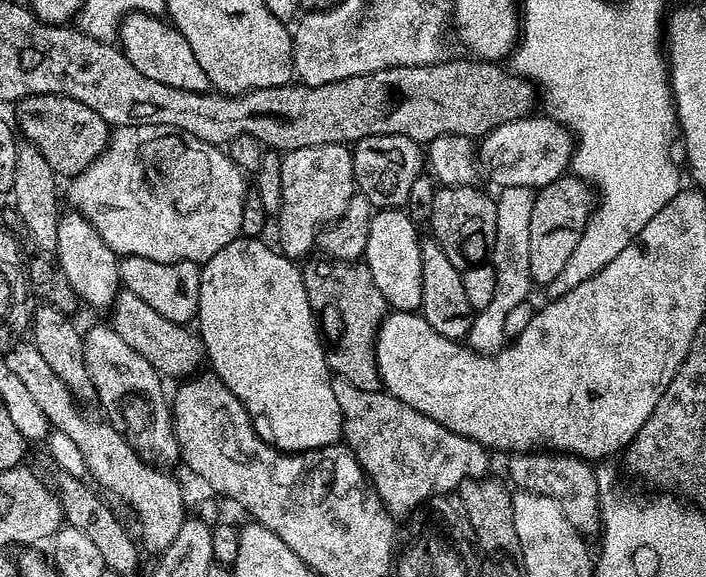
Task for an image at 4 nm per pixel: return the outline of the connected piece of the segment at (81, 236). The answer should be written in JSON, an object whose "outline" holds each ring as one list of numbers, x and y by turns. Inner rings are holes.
{"outline":[[68,210,61,215,54,260,69,280,69,285,74,286,74,294,81,302,92,308,111,309,117,294,122,291,120,260,81,212]]}

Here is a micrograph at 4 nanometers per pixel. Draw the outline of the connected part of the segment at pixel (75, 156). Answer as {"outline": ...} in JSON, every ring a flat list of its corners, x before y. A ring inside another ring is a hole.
{"outline":[[34,94,16,105,14,124,19,135,33,144,60,178,71,178,86,170,108,147,110,125,90,106,82,106,69,96]]}

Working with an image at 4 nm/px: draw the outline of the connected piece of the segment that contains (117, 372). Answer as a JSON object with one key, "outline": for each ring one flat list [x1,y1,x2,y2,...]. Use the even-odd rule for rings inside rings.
{"outline":[[107,323,96,324,89,332,83,333,86,370,90,370,90,382,94,382,94,390,96,391,96,400,103,415,109,424,114,426,114,430,118,430,118,434,122,434,122,438,126,438,126,442,135,450,141,458,148,464,154,464,158,468,165,470,171,469,171,464,179,465,180,447,178,446,178,438,176,431,172,429,172,410,169,401,164,400,164,388,162,377,159,372,154,370,154,366,150,366,150,362,146,362,146,358,142,358,142,354,138,354,138,350,134,350,134,346,129,346,122,334,118,334]]}

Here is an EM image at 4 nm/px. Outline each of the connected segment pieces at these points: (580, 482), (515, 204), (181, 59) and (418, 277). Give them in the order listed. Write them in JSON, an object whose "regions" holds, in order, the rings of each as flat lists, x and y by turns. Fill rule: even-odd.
{"regions":[[[552,450,521,452,513,455,508,464,507,479,519,491,542,494,546,498,554,498,558,506,562,506,562,514,566,514,566,522,574,526,585,538,599,537,600,526,600,491,596,481,596,468,579,456,557,454]],[[510,186,499,189,495,201,498,210,498,234,494,236,490,263,496,272,498,286,494,289,494,299,490,306,473,315,472,329,466,337,467,347,481,354,495,354,505,347,506,314,510,314,514,306,525,303,529,299,528,291,533,291,534,288,530,278,530,214,534,214,536,192,531,188]],[[130,12,120,21,118,47,124,57,140,73,146,74,146,78,154,78,154,82,162,82,166,86,181,88,187,92,209,91,206,70,198,66,198,58,194,58,190,42,186,42,186,38,182,38,180,31,173,28,171,23,160,19,159,15,151,12]],[[381,208,370,222,370,238,366,238,363,263,374,278,374,286,382,290,382,298,389,309,397,312,416,312,422,302,421,233,407,211,399,208]]]}

